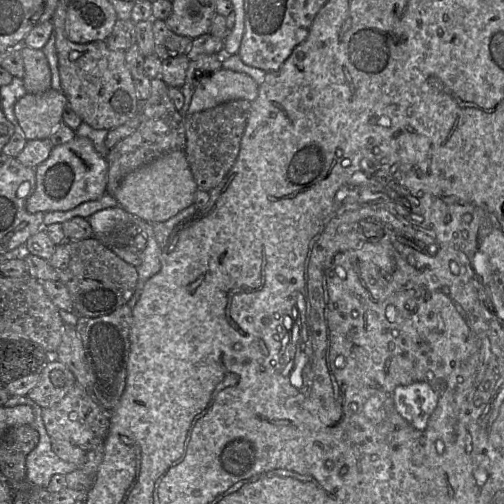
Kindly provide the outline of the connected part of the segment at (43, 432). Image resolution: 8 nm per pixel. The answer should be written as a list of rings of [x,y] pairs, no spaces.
[[[10,396],[5,407],[28,405],[32,408],[34,420],[29,425],[39,433],[37,446],[26,458],[27,479],[34,487],[46,489],[52,476],[67,475],[79,465],[61,460],[52,450],[51,438],[42,419],[42,408],[28,396]]]

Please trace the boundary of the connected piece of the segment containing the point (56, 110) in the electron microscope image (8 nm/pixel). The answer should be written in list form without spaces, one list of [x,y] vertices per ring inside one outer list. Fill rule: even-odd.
[[[51,88],[43,93],[27,93],[14,105],[20,131],[27,140],[46,139],[51,136],[68,107],[61,90]]]

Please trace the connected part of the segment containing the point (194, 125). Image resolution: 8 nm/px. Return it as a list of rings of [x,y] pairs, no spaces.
[[[237,99],[191,115],[185,115],[186,140],[183,150],[198,189],[209,191],[216,187],[234,165],[250,106],[250,101]]]

